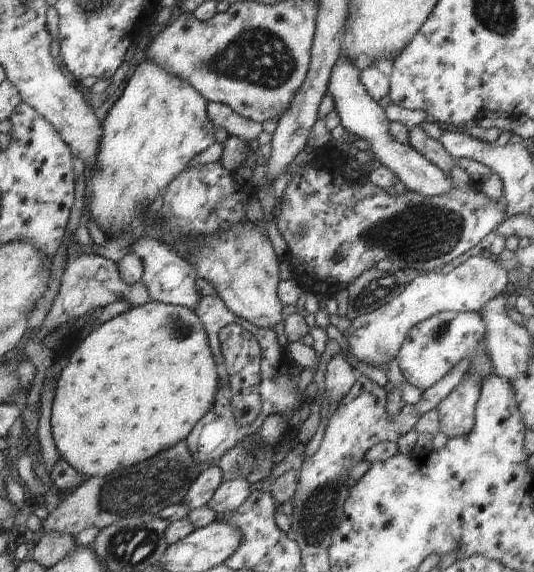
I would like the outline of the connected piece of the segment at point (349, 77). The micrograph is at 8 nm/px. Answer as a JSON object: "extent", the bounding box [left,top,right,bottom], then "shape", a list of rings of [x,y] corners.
{"extent":[327,55,457,196],"shape":[[[341,55],[340,59],[333,65],[327,91],[333,97],[335,109],[338,111],[340,123],[349,133],[355,133],[357,137],[365,139],[369,143],[370,150],[382,165],[388,167],[395,173],[398,179],[405,185],[408,191],[424,196],[445,195],[451,189],[457,189],[457,185],[449,174],[446,174],[440,167],[427,161],[418,151],[411,146],[398,142],[396,138],[389,135],[389,119],[385,111],[361,85],[359,79],[360,70],[355,62],[349,57]]]}

